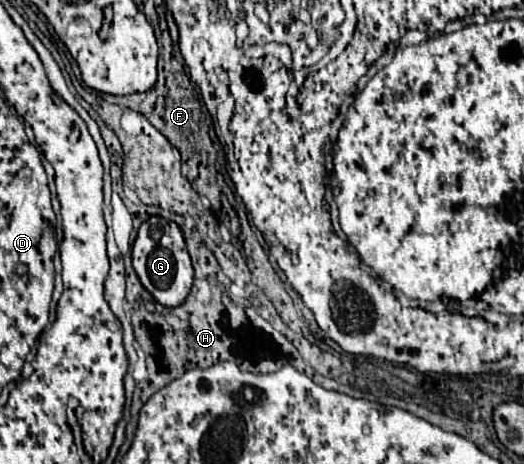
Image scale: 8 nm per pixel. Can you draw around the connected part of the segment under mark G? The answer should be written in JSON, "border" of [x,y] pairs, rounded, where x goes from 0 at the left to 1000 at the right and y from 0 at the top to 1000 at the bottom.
{"border":[[[292,466],[284,478],[269,483],[261,517],[254,526],[254,578],[277,625],[288,629],[292,642],[319,664],[345,659],[368,616],[368,573],[349,504],[334,478],[303,466]]]}

